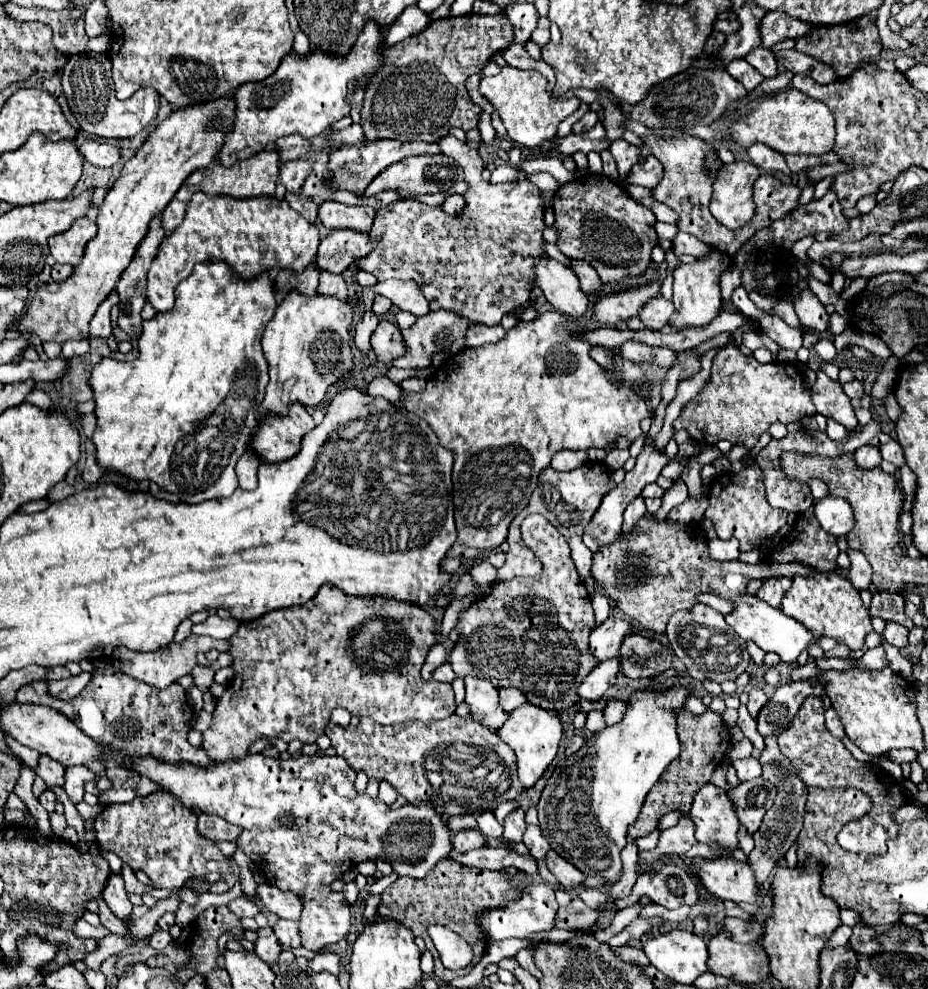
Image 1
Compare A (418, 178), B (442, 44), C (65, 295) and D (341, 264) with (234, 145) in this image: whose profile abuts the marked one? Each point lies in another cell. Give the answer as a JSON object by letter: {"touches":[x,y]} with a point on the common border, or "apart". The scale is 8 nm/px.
{"A":"apart","B":{"touches":[377,68]},"C":{"touches":[227,130]},"D":"apart"}

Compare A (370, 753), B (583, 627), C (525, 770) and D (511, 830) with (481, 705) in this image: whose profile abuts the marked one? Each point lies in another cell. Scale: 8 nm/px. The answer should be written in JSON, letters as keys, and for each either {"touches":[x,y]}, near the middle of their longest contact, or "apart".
{"A":{"touches":[481,724]},"B":{"touches":[483,678]},"C":{"touches":[504,723]},"D":"apart"}

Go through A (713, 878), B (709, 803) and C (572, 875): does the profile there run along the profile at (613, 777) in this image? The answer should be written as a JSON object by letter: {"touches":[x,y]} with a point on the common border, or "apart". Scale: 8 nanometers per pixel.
{"A":"apart","B":"apart","C":{"touches":[568,861]}}

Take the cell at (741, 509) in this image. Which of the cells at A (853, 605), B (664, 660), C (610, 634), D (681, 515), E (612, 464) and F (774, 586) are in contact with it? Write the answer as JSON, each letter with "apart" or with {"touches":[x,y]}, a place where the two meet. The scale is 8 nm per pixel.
{"A":"apart","B":"apart","C":"apart","D":{"touches":[708,506]},"E":"apart","F":"apart"}

